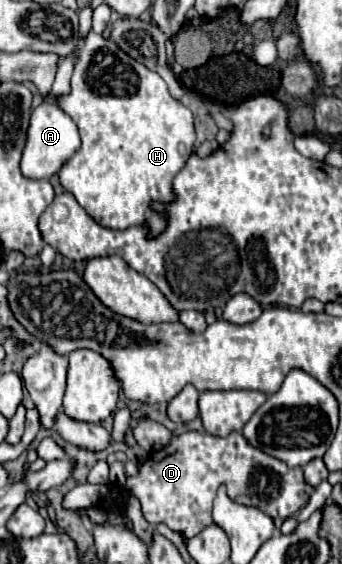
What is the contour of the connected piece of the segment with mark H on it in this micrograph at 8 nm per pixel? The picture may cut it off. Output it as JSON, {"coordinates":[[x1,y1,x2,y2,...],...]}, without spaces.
{"coordinates":[[93,30,87,34,85,46,75,62,71,94,61,96,57,104,71,116,81,134,81,148,59,170,63,188,71,192,85,212,105,228,125,230,129,226,143,226,149,228,153,236,163,234,167,214,153,210,151,202,175,202,173,178,193,154,195,144,191,110,169,94,167,84,159,74,147,70,143,64,129,58,117,44,109,42,101,34,95,34]]}

